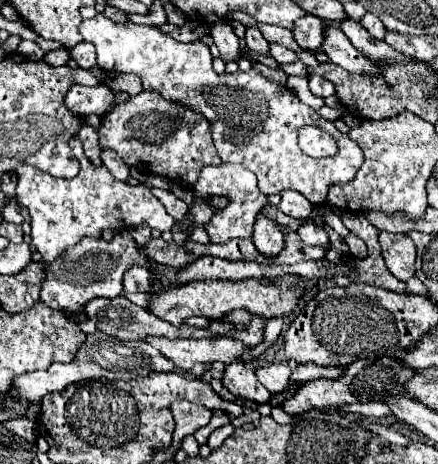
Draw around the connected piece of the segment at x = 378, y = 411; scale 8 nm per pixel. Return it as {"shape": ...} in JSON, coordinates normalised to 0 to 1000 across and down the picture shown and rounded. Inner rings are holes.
{"shape":[[[861,864],[785,873],[776,877],[776,886],[785,892],[804,890],[836,901],[856,903],[893,894],[886,873],[877,866]]]}

